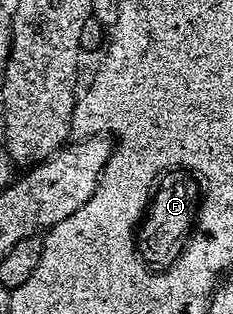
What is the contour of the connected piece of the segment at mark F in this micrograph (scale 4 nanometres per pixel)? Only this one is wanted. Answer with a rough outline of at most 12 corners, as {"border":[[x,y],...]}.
{"border":[[193,166],[151,176],[129,228],[142,273],[189,251],[207,184]]}

